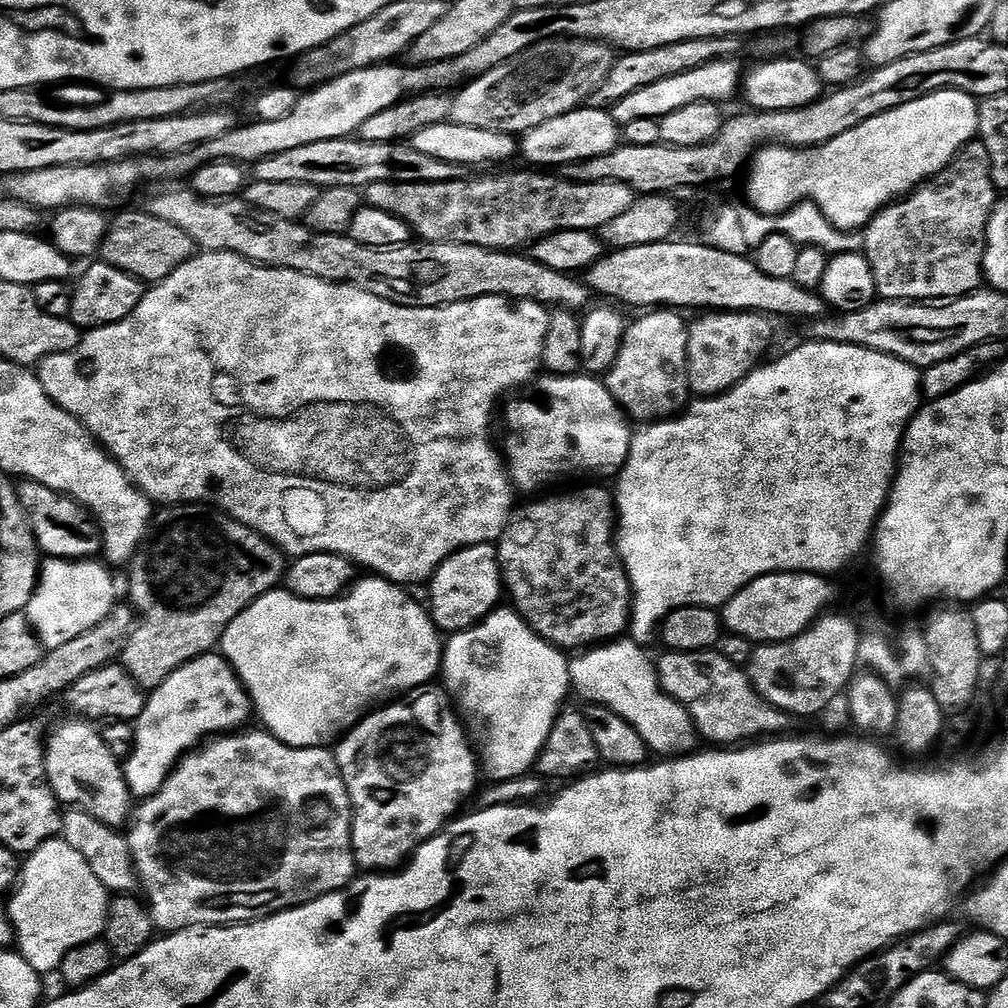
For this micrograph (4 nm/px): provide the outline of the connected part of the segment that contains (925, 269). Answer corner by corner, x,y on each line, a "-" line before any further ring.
977,138
967,144
937,176
877,212
862,229
862,254
870,262
877,297
881,300
947,302
980,289
985,283
984,251
988,241
988,223
997,199
998,189
994,186
988,151

